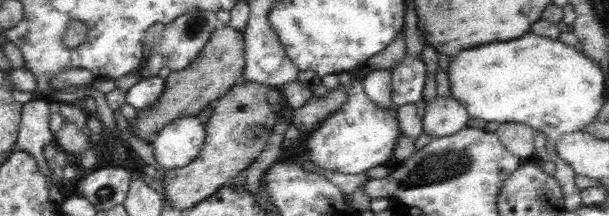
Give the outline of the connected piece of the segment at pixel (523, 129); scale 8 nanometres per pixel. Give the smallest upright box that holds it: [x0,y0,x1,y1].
[495,122,535,161]

